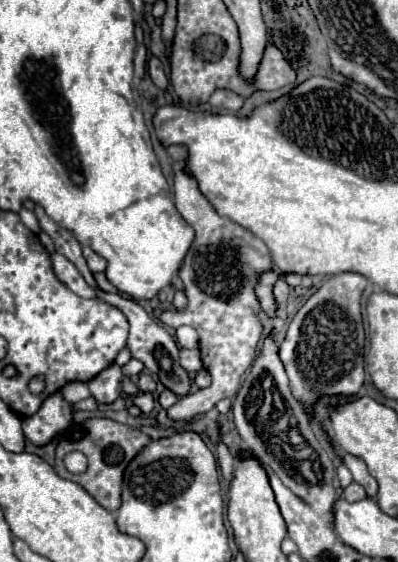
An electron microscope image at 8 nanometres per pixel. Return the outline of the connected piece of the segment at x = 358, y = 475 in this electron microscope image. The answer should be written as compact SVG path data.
M344 455L344 465L350 469L354 481L366 489L366 495L368 495L370 499L374 499L376 493L378 493L378 485L376 485L376 481L374 481L374 477L370 477L364 461L358 459L358 457L354 457L354 455Z

